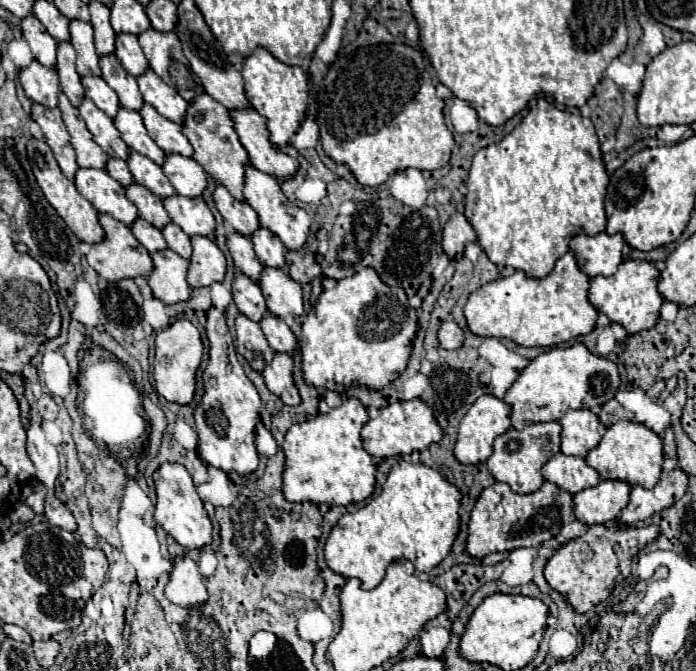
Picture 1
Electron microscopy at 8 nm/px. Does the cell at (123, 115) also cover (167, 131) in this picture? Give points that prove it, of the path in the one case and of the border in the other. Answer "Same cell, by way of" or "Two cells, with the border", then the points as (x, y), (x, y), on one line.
Two cells, with the border (139, 111), (149, 136), (155, 140), (157, 146), (164, 150), (166, 154)

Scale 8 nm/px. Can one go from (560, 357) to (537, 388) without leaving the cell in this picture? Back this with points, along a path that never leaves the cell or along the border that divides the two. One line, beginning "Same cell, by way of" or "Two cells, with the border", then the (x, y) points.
Same cell, by way of (550, 378)

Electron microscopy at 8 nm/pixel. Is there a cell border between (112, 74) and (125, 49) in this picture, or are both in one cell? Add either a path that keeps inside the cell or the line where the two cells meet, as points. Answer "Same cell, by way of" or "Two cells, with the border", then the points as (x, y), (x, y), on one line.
Two cells, with the border (114, 53), (117, 55), (117, 58), (121, 61), (123, 68), (125, 68), (125, 70), (127, 70), (129, 74), (132, 74), (136, 77)

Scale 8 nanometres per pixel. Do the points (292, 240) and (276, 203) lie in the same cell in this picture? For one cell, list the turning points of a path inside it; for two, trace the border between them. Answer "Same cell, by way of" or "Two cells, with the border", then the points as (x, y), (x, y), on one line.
Same cell, by way of (289, 238)

